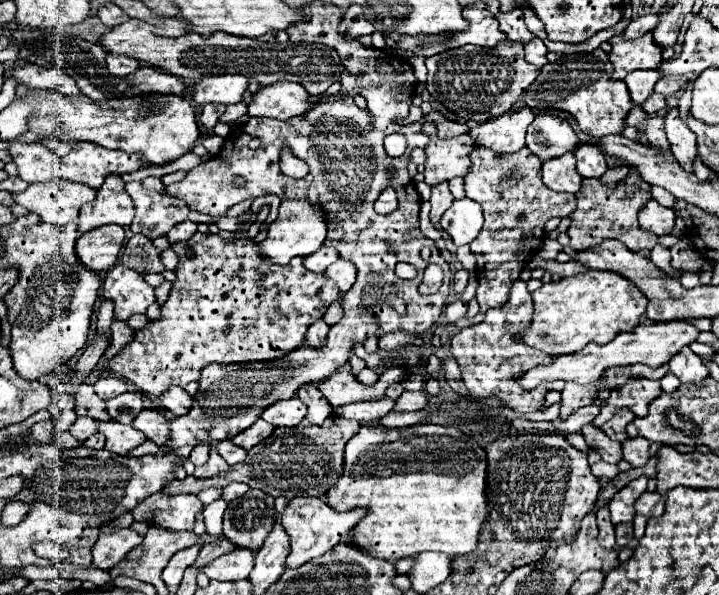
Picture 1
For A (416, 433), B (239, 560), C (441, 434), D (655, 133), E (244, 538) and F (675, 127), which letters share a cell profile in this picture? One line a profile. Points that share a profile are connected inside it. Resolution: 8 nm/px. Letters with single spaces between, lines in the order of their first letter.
A C
B
D
E
F

